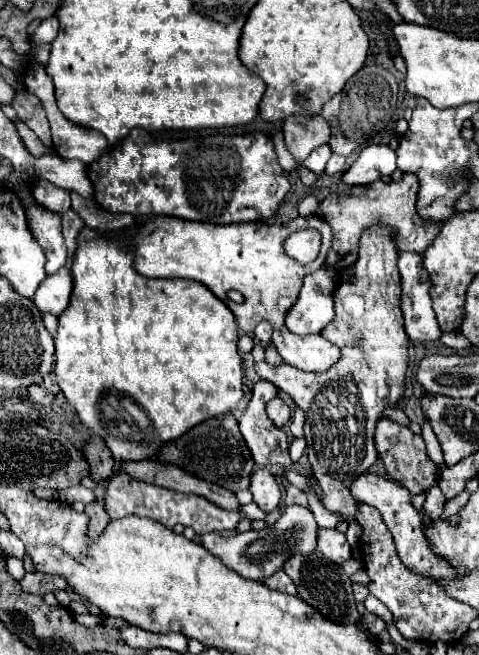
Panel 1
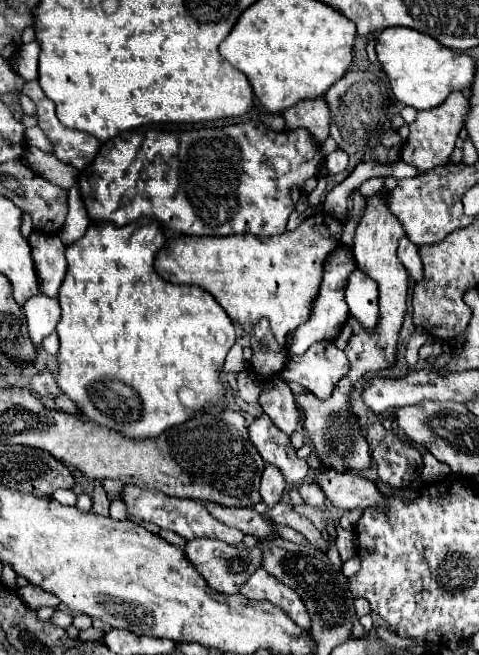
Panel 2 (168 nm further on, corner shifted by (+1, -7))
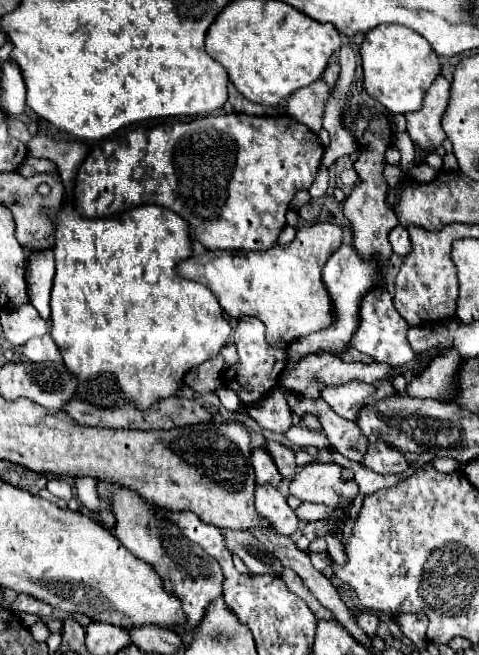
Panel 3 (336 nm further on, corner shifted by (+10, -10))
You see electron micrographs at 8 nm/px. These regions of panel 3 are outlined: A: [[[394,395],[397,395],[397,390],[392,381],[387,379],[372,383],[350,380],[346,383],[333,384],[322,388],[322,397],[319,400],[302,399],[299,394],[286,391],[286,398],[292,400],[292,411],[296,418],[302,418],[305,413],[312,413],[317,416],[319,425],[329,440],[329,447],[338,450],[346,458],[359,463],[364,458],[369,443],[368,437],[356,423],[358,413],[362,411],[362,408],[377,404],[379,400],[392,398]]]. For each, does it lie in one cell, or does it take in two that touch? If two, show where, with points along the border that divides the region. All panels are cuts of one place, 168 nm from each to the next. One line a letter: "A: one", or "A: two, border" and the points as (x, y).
A: two, border (320, 399), (323, 399), (339, 415), (355, 421)

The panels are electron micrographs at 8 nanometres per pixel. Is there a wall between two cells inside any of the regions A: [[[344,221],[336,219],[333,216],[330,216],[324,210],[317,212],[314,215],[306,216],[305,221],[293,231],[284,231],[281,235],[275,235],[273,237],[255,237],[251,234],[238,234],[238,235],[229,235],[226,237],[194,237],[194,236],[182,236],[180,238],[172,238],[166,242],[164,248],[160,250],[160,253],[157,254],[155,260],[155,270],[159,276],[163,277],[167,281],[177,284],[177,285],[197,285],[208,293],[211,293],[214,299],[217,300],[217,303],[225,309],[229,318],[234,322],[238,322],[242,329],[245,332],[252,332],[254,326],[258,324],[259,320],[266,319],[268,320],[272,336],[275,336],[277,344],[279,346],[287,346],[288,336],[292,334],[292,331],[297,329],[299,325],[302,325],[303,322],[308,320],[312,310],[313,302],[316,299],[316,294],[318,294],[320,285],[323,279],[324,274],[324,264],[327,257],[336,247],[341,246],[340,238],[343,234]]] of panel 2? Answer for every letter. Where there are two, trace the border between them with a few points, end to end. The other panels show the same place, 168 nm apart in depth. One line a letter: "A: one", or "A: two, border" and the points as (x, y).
A: one

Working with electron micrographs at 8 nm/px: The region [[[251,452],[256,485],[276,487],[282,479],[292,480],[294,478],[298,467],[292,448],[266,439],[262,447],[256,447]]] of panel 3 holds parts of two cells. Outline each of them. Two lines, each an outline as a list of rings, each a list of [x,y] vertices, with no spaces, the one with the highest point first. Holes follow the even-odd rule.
[[[267,439],[261,448],[266,449],[266,452],[270,454],[283,479],[292,480],[294,478],[298,467],[295,462],[295,452],[292,448],[280,442]]]
[[[256,447],[251,452],[251,464],[254,467],[256,485],[278,486],[283,478],[280,472],[278,472],[278,468],[275,467],[270,454],[261,447]]]

